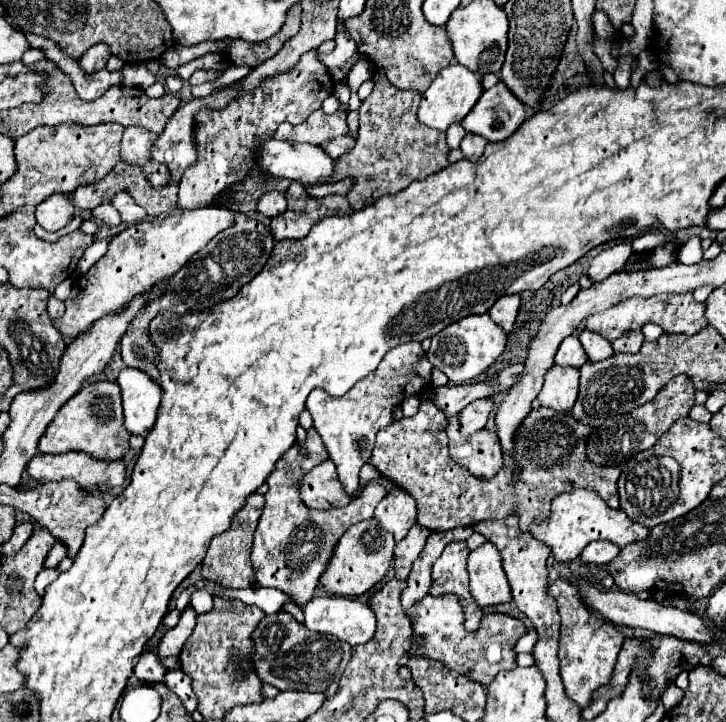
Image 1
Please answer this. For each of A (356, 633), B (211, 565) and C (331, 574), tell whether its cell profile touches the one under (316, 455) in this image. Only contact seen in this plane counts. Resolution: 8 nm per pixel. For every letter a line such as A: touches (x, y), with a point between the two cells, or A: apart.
A: touches (308, 602)
B: touches (252, 541)
C: touches (335, 546)

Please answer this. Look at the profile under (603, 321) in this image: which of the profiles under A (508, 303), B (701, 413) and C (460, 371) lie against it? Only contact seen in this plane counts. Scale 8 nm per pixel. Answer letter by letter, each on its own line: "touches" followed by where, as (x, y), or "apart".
A: apart
B: apart
C: apart

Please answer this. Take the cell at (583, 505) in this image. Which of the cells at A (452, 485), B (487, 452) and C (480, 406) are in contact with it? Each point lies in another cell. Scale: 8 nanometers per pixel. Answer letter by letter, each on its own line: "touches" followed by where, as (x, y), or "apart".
A: touches (570, 491)
B: apart
C: apart

